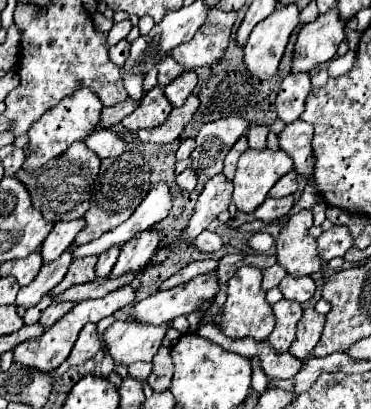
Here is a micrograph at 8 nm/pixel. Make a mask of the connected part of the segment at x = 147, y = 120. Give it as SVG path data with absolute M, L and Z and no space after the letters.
M155 85L141 99L141 105L121 121L121 125L129 131L139 131L145 127L159 127L167 121L171 109L173 109L173 105L167 101L163 89L159 85Z

